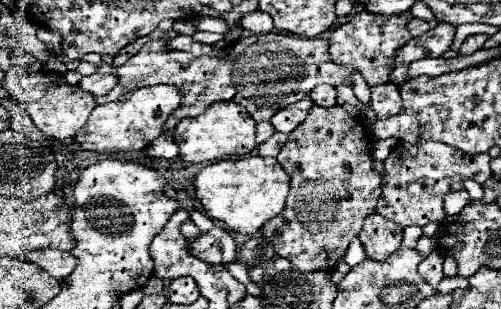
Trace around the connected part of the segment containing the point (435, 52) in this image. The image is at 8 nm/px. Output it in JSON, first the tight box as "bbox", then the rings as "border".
{"bbox":[391,23,455,87],"border":[[[439,23],[435,29],[429,29],[427,33],[415,37],[409,41],[409,45],[403,45],[397,51],[391,83],[397,83],[399,87],[409,81],[409,63],[423,59],[423,57],[441,57],[453,43],[455,27],[449,23]]]}

